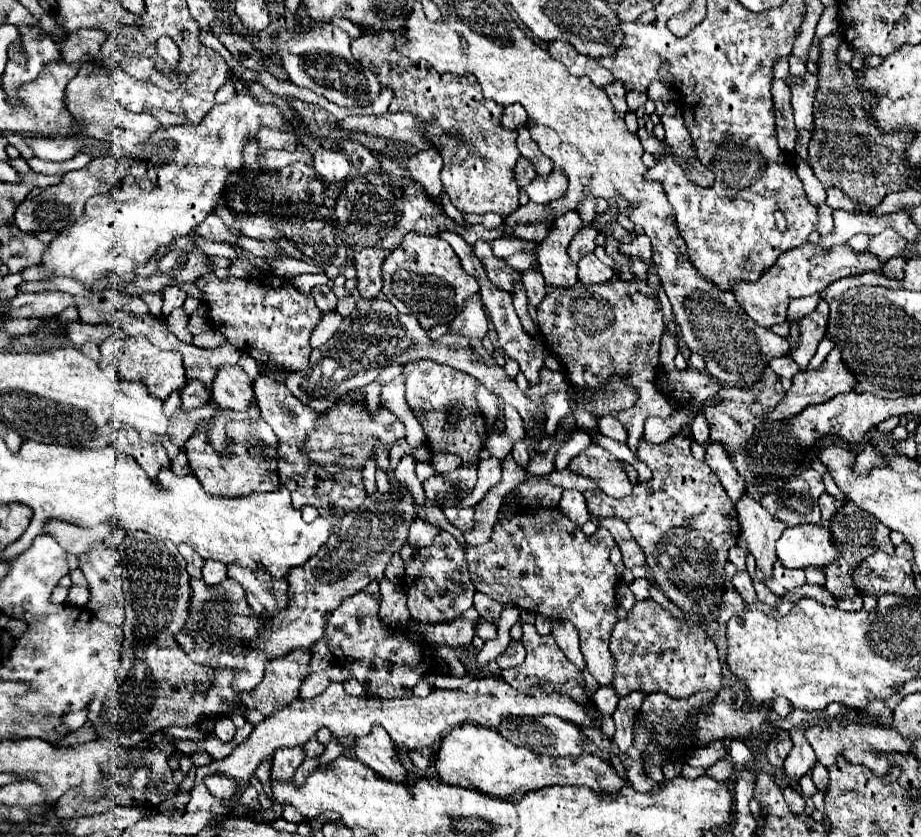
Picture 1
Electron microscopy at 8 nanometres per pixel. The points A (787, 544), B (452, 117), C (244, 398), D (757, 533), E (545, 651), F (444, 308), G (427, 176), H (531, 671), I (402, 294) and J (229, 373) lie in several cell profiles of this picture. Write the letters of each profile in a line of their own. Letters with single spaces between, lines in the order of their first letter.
A
B
C J
D
E H
F I
G

